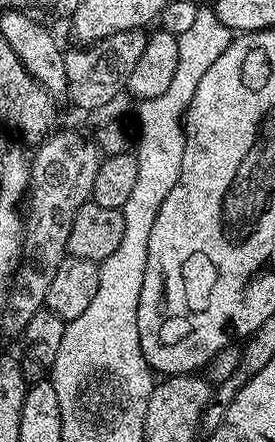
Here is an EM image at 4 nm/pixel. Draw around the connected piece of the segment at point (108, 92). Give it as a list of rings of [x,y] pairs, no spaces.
[[[126,29],[97,43],[87,44],[80,49],[84,51],[65,50],[67,98],[84,111],[96,111],[106,106],[119,91],[127,88],[130,73],[134,73],[134,65],[138,65],[138,57],[142,57],[142,49],[146,49],[147,44],[148,35],[143,30]]]

